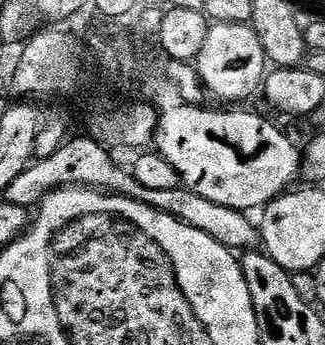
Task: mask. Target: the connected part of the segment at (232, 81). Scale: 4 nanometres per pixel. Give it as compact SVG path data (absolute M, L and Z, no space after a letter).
M214 23L207 34L207 43L203 45L203 50L199 50L195 63L199 78L214 97L245 100L262 91L267 61L263 54L263 45L259 42L259 34L255 34L252 23Z

